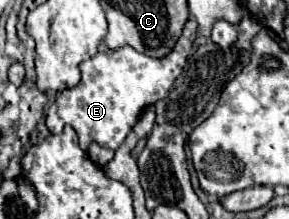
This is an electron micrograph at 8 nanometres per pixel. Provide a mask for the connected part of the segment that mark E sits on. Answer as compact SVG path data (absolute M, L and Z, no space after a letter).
M189 17L183 25L183 35L177 39L173 51L161 59L145 57L129 45L123 45L115 51L99 51L97 55L79 65L81 81L73 89L63 89L57 95L55 103L49 107L45 115L47 129L51 133L61 133L65 125L71 125L79 135L81 149L85 151L93 141L105 149L117 149L125 141L129 129L133 129L133 125L141 117L143 109L169 95L175 79L187 65L187 55L193 47L195 37L197 21Z

